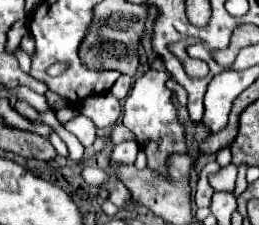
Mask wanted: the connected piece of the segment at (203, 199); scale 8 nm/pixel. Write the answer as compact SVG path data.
M211 161L211 163L207 163L207 165L201 169L201 173L199 173L199 183L197 183L197 193L195 193L195 203L197 203L197 207L209 207L209 205L211 205L213 189L211 189L207 177L209 177L211 171L217 171L217 169L219 169L217 161Z

